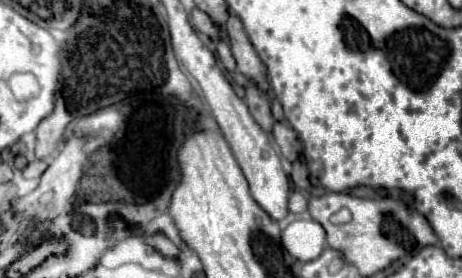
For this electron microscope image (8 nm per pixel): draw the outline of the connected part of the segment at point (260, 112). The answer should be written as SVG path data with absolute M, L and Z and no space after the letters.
M254 86L246 88L246 104L254 116L254 120L260 124L260 128L264 128L264 132L272 134L274 128L274 118L270 114L270 100L266 96L266 92L260 92Z

